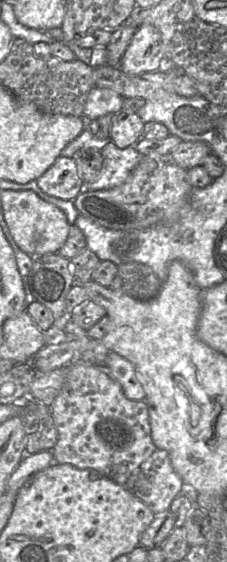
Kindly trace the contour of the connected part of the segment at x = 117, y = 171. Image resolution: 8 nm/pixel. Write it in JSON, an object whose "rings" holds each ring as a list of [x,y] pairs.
{"rings":[[[112,141],[102,148],[101,153],[101,173],[96,181],[83,183],[82,192],[107,190],[123,184],[143,158],[134,146],[120,149]]]}

